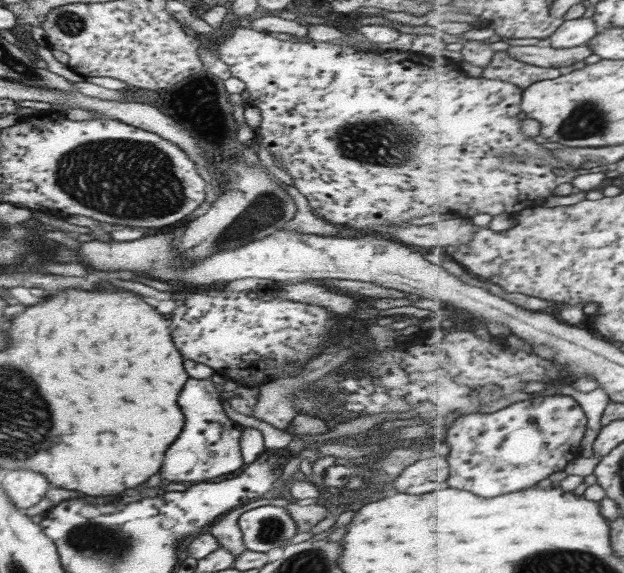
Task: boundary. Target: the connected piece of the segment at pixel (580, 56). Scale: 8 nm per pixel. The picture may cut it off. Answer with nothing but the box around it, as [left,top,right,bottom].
[507,45,593,67]

